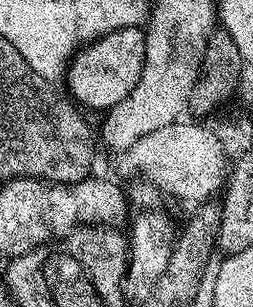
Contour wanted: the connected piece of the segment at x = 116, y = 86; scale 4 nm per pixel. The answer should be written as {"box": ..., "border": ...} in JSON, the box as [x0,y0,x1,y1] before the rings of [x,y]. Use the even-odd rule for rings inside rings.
{"box":[66,29,145,111],"border":[[[122,29],[105,35],[99,41],[92,41],[70,62],[66,72],[66,81],[71,87],[72,93],[83,103],[93,109],[109,111],[133,87],[137,87],[137,81],[141,79],[145,67],[145,39],[144,30]]]}

